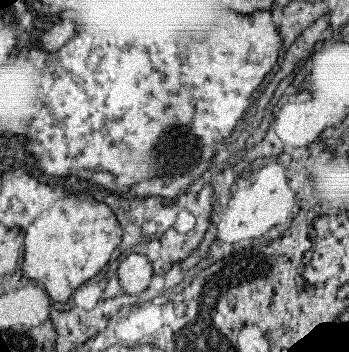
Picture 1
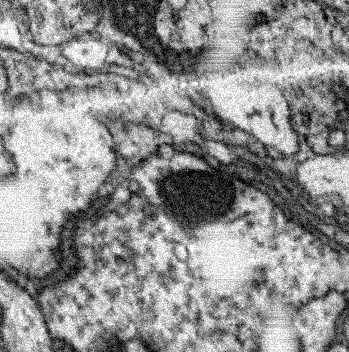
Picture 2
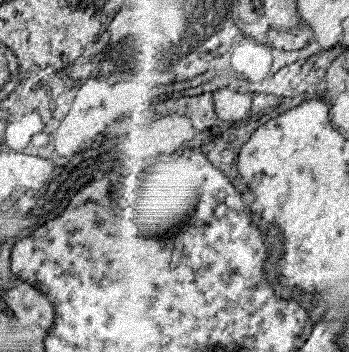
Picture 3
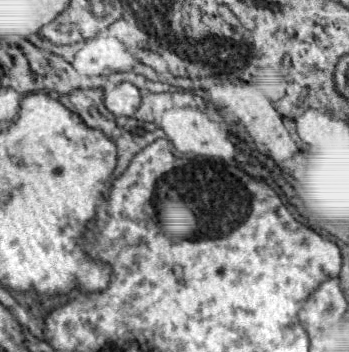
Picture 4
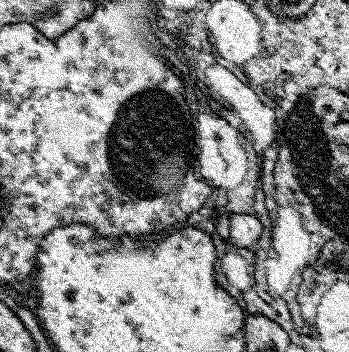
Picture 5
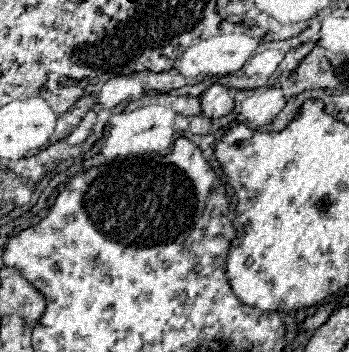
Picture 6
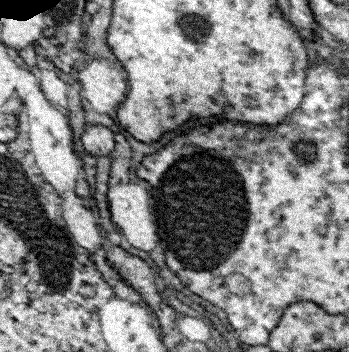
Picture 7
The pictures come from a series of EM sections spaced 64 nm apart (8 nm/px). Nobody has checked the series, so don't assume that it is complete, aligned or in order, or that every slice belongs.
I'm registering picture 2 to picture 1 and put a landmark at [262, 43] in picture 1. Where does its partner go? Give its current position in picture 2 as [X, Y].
[313, 265]

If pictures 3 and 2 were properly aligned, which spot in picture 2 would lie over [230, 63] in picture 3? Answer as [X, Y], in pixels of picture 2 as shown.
[111, 59]

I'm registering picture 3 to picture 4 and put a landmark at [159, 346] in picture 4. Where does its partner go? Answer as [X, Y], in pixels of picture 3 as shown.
[189, 351]

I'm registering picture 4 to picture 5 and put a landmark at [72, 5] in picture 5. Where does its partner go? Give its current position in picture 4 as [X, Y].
[336, 293]

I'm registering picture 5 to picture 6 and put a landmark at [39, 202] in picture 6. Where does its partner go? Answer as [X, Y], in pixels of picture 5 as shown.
[160, 40]

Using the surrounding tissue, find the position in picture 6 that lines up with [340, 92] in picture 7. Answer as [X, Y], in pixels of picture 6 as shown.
[251, 346]

